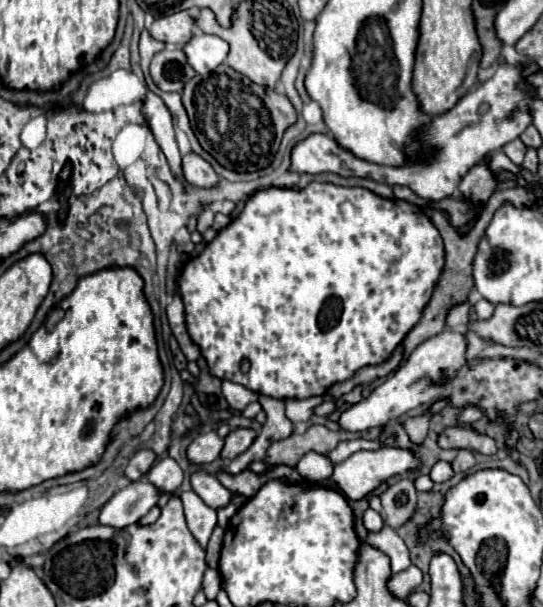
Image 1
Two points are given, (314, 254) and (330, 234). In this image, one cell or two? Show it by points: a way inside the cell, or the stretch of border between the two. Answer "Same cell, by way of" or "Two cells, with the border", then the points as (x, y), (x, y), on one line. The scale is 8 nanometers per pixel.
Same cell, by way of (340, 252), (345, 237)

